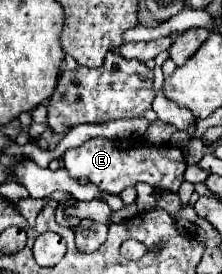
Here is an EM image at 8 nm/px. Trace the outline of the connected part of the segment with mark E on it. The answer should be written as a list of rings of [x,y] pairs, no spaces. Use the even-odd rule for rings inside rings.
[[[87,140],[79,148],[71,148],[63,156],[65,170],[69,172],[71,178],[79,182],[91,182],[99,186],[101,190],[109,194],[121,194],[127,186],[135,186],[137,182],[147,182],[153,188],[167,190],[167,192],[177,192],[181,182],[183,182],[183,172],[185,172],[185,162],[183,154],[179,148],[173,148],[169,144],[159,144],[151,146],[145,140]]]

